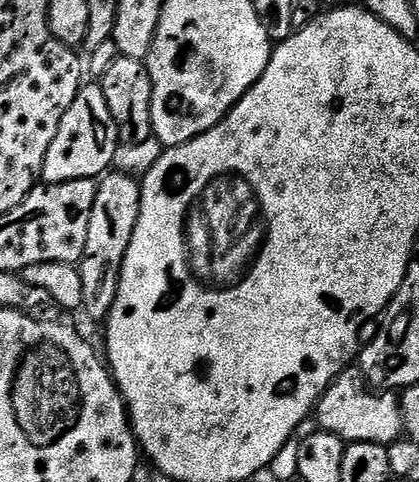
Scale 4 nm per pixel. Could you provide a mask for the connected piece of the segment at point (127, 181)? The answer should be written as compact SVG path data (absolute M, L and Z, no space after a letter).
M111 170L97 181L98 193L96 202L92 202L92 218L88 218L88 242L84 242L84 254L80 261L78 273L84 282L84 302L82 308L92 319L105 321L112 310L112 302L116 302L116 294L122 277L124 258L128 254L128 246L132 242L132 230L136 230L136 218L140 218L141 183L131 173Z

